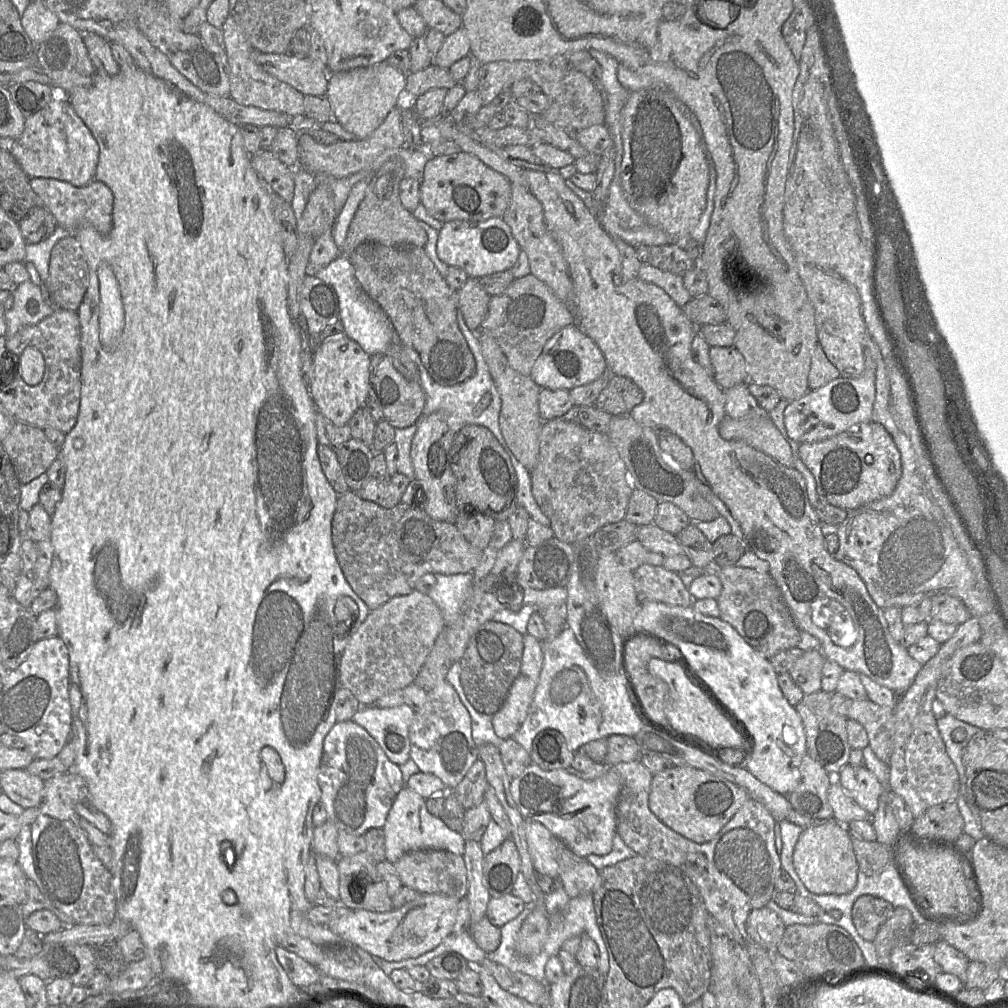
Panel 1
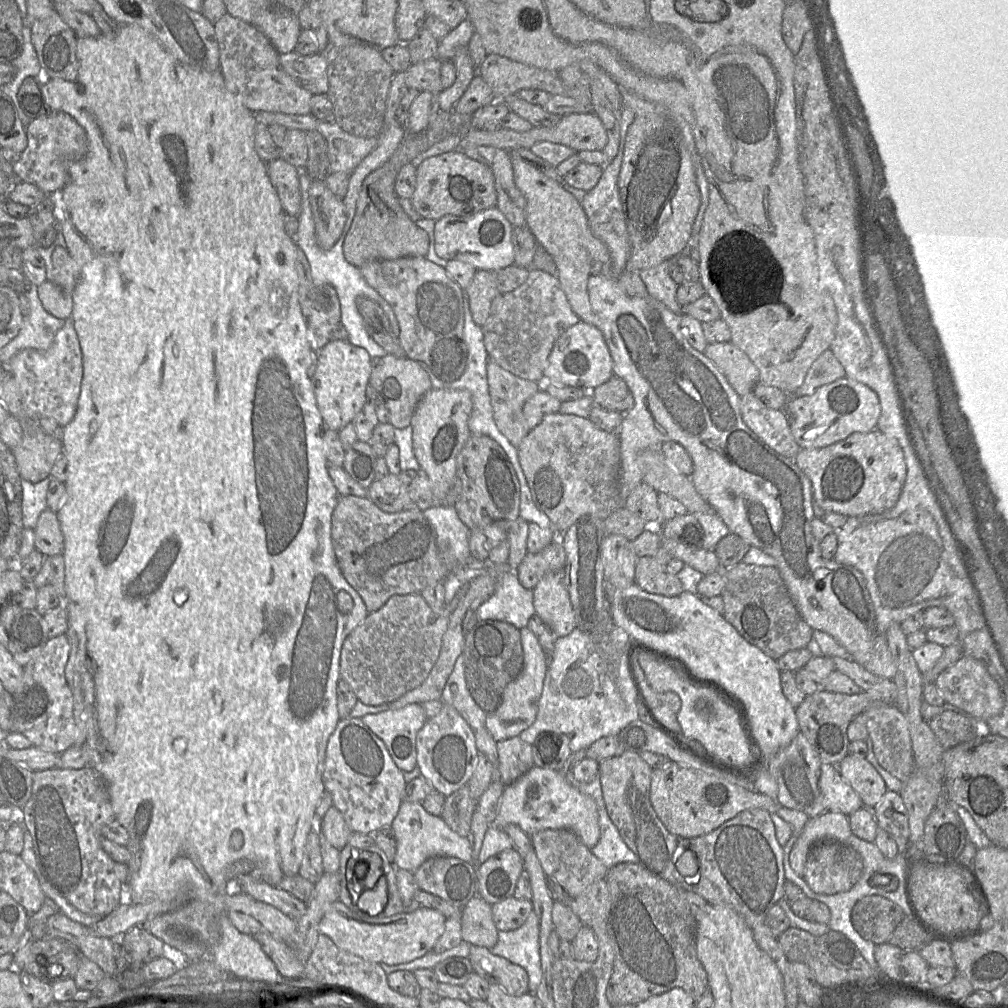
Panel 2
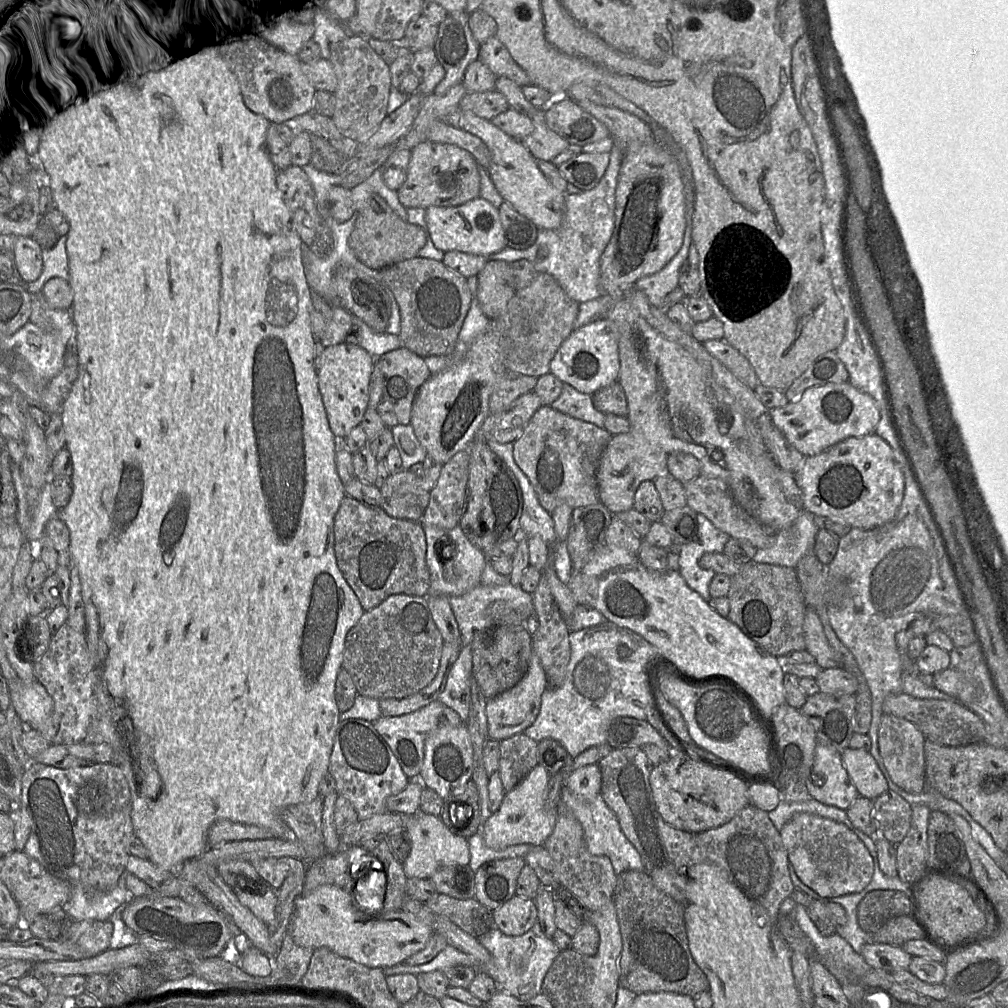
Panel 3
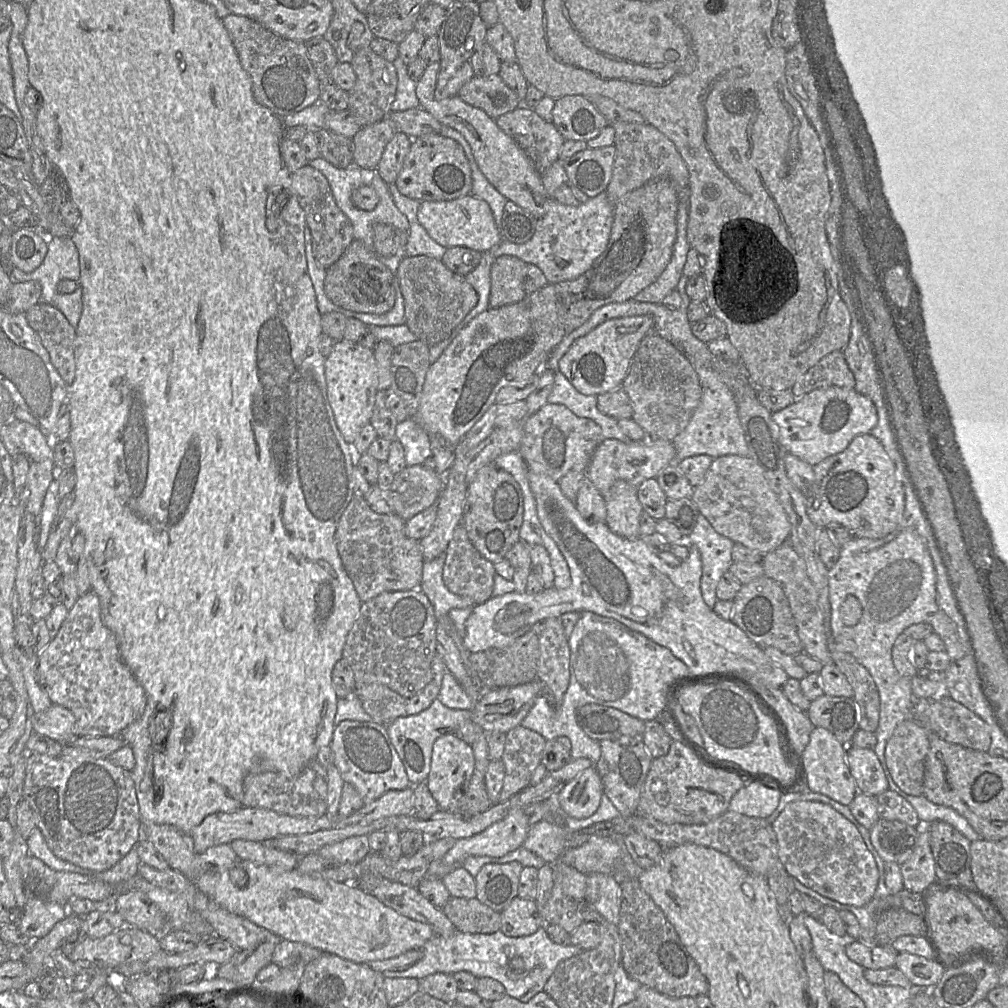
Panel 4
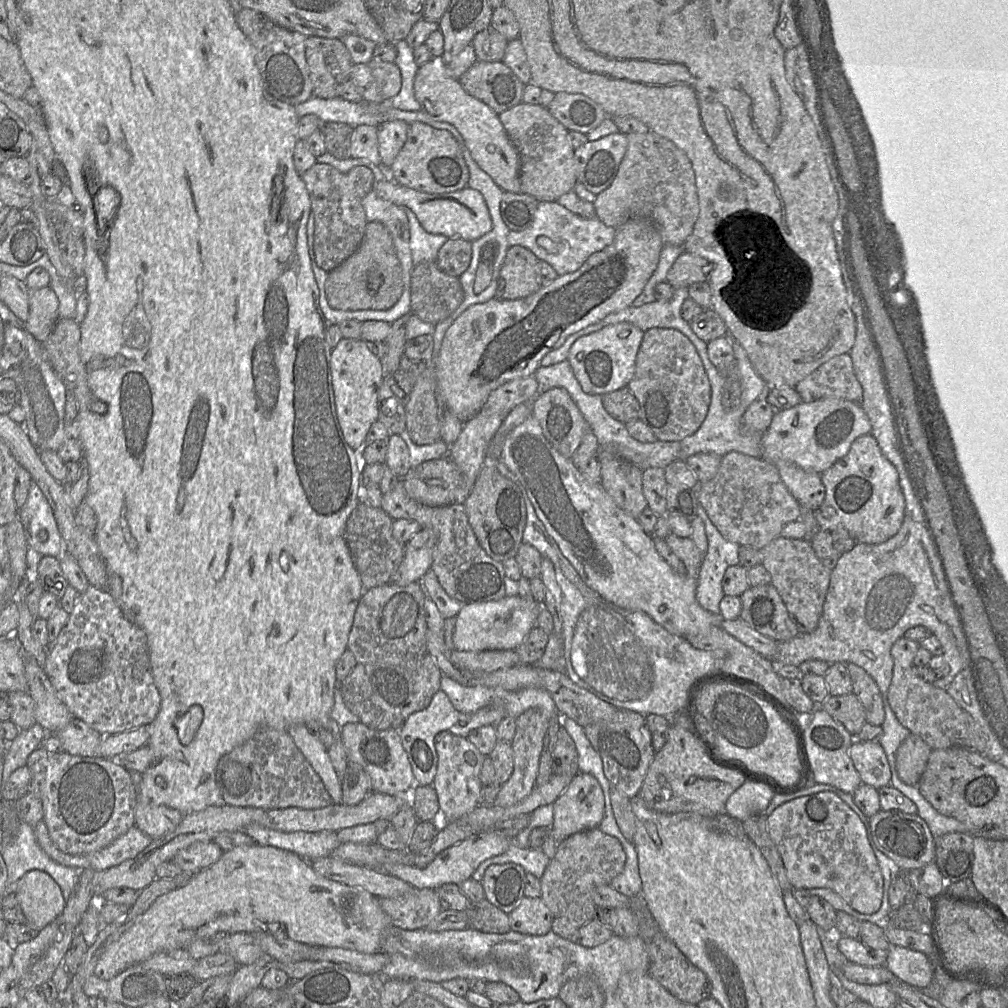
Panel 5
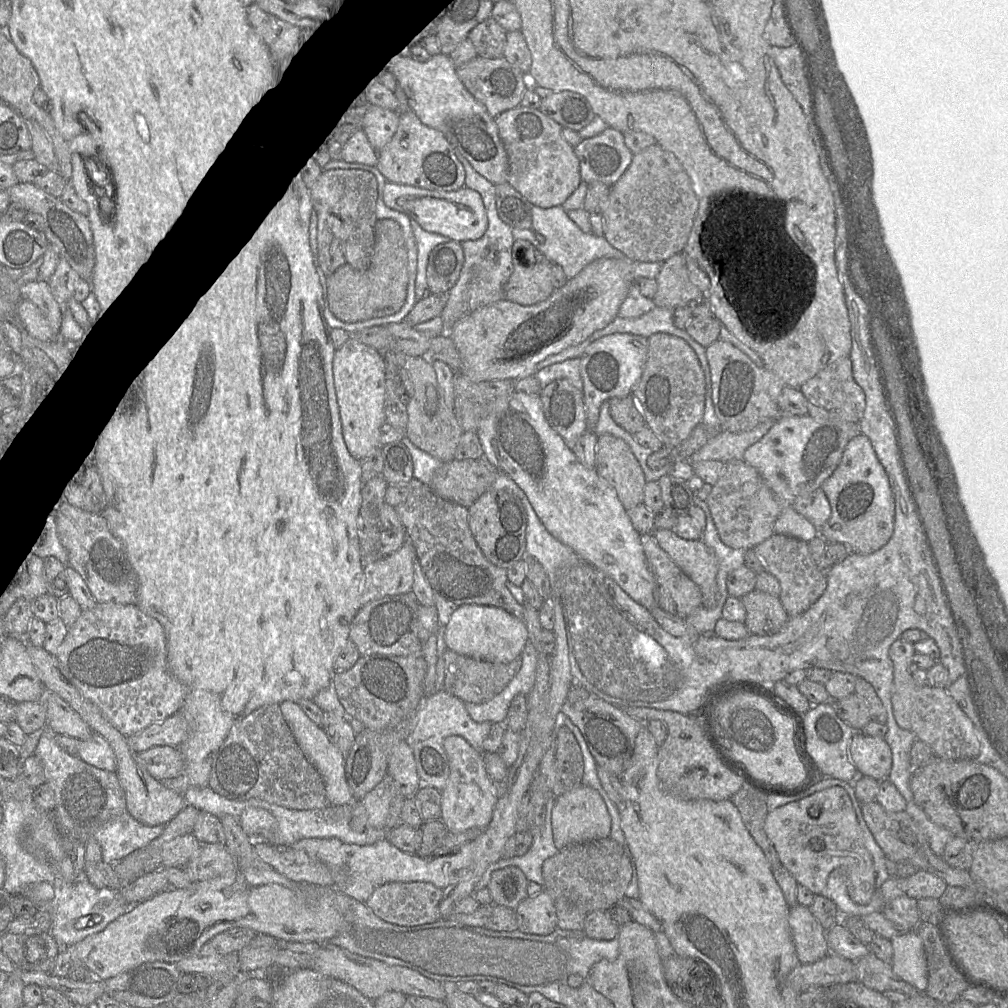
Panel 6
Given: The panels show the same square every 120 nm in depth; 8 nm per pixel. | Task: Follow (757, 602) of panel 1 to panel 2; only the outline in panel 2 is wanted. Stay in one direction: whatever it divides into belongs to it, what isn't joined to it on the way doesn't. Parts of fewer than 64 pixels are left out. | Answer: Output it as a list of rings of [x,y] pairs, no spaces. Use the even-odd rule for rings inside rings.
[[[741,561],[721,571],[725,578],[723,617],[746,641],[776,661],[788,651],[807,646],[814,630],[800,615],[777,567]]]

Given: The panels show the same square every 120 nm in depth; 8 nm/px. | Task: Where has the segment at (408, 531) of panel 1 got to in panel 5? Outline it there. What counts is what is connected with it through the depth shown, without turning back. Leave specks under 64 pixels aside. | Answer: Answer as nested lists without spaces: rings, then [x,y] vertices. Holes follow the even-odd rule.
[[[360,501],[346,522],[344,537],[364,590],[391,583],[404,558],[405,545],[393,537],[393,521],[382,508],[374,508]]]

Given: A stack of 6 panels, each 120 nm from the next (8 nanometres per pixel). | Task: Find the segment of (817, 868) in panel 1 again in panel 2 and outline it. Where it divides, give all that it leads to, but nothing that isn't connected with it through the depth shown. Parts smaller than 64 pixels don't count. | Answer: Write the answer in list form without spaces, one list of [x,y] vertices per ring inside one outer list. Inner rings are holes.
[[[825,811],[811,818],[790,852],[790,865],[797,875],[803,877],[809,851],[822,842],[848,844],[852,835],[848,816],[842,813]]]

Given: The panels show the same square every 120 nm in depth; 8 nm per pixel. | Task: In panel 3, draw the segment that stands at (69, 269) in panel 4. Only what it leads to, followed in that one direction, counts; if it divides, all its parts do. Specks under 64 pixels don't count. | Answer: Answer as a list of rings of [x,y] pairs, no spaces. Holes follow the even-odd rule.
[[[67,234],[60,236],[54,247],[42,249],[42,272],[35,281],[26,282],[26,289],[32,295],[42,293],[44,284],[54,277],[69,279],[68,254],[66,250],[67,238]]]

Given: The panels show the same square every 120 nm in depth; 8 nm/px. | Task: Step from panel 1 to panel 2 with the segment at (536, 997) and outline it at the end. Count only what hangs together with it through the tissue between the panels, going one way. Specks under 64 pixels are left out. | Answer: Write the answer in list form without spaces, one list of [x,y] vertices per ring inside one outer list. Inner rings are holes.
[[[471,945],[468,959],[475,973],[499,985],[507,994],[521,996],[529,992],[526,970],[492,954],[488,948]]]

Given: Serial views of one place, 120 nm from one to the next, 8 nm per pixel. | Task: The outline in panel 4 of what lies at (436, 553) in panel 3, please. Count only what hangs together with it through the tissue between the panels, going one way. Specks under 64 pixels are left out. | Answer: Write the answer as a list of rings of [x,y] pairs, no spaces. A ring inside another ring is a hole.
[[[446,552],[432,561],[424,561],[420,590],[428,597],[437,617],[448,615],[452,609],[464,609],[475,604],[470,597],[456,595],[449,591],[442,579]]]

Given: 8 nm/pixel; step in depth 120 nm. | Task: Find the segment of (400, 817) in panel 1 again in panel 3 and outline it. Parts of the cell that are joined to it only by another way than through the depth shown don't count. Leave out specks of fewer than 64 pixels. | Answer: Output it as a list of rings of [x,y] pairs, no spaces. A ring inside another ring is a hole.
[[[420,810],[406,816],[405,831],[410,838],[411,850],[402,863],[407,878],[429,879],[440,867],[448,865],[468,865],[470,852],[467,838],[453,834],[439,816],[426,814]]]

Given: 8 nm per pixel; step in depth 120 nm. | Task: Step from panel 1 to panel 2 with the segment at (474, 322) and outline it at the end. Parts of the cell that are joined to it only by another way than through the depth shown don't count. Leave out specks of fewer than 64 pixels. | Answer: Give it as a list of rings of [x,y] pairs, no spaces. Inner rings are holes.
[[[477,270],[465,289],[473,321],[483,326],[493,313],[499,292],[493,271]]]

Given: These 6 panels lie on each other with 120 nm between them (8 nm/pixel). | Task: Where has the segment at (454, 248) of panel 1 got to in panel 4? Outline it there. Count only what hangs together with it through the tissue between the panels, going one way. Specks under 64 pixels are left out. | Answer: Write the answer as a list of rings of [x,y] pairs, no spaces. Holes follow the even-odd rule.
[[[472,194],[451,200],[421,201],[417,219],[428,235],[445,248],[462,246],[485,252],[496,247],[502,240],[489,205]]]

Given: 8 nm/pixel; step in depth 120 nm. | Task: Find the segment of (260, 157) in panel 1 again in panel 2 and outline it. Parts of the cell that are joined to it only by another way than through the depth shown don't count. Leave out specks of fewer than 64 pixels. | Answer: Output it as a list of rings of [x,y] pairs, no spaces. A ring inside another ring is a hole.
[[[280,157],[267,162],[266,165],[284,213],[297,217],[301,207],[301,194],[296,168]]]

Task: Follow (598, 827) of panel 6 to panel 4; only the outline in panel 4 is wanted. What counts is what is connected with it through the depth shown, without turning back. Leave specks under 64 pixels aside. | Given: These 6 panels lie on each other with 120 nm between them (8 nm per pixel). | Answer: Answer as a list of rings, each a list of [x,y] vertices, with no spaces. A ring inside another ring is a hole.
[[[591,766],[565,785],[557,794],[557,799],[567,815],[584,819],[597,811],[602,794],[601,778],[596,767]]]

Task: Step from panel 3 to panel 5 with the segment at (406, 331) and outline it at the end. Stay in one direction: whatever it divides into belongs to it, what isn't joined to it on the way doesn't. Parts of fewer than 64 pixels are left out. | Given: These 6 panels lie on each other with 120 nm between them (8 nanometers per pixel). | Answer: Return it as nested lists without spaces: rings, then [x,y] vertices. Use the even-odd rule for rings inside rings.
[[[435,261],[415,264],[410,274],[410,308],[423,321],[437,324],[451,315],[463,300],[458,277],[441,271]]]

